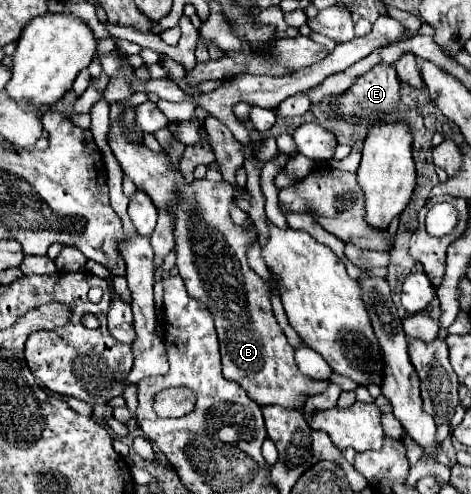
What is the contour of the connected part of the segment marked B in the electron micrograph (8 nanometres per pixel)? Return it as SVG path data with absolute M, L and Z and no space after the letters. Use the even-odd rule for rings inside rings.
M111 122L107 140L125 176L137 190L145 192L153 204L173 218L173 238L179 276L191 298L207 306L219 334L223 376L245 388L259 406L277 404L289 410L303 408L309 396L321 394L327 382L313 380L297 368L293 348L287 342L271 308L267 282L247 264L247 250L257 240L257 232L237 226L229 216L233 186L225 180L187 182L179 168L173 168L165 152L153 152L143 144L133 144L125 136L125 122Z

